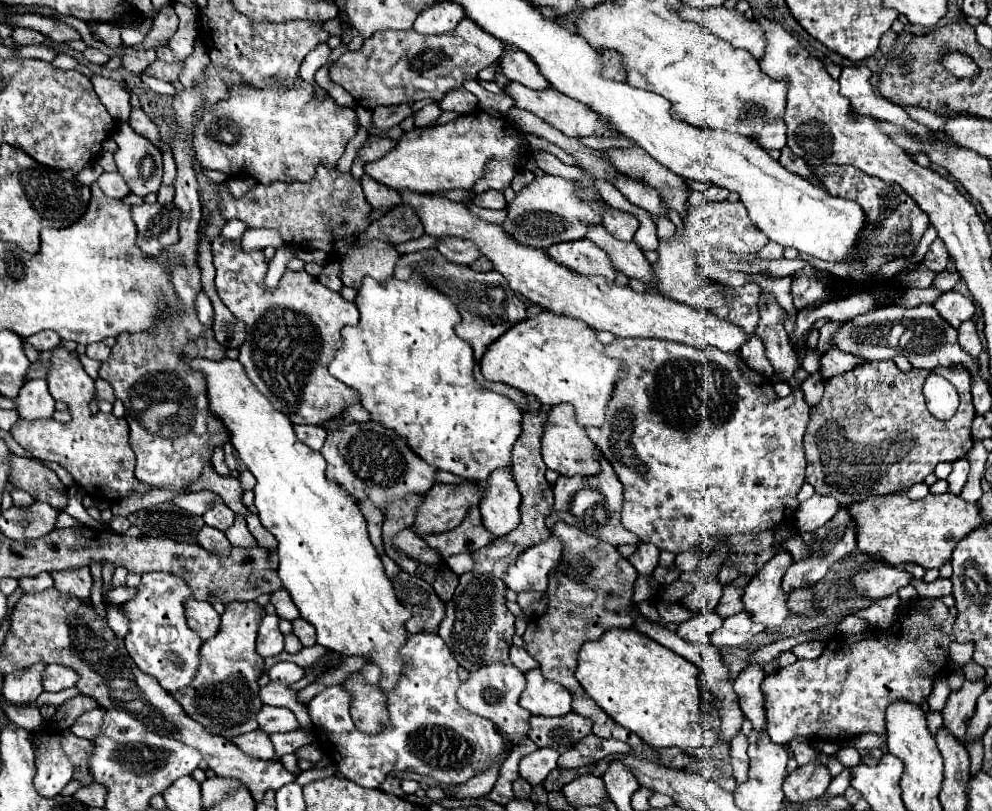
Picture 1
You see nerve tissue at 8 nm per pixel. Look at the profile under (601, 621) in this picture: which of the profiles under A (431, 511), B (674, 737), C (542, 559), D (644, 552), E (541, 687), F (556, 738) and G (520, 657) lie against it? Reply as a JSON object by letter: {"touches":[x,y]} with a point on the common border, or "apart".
{"A":"apart","B":{"touches":[595,701]},"C":{"touches":[560,558]},"D":{"touches":[633,566]},"E":{"touches":[559,684]},"F":{"touches":[586,717]},"G":{"touches":[532,657]}}

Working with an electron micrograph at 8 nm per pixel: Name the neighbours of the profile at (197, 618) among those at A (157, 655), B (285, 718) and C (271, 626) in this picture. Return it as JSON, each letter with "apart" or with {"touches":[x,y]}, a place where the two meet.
{"A":{"touches":[187,621]},"B":"apart","C":"apart"}

